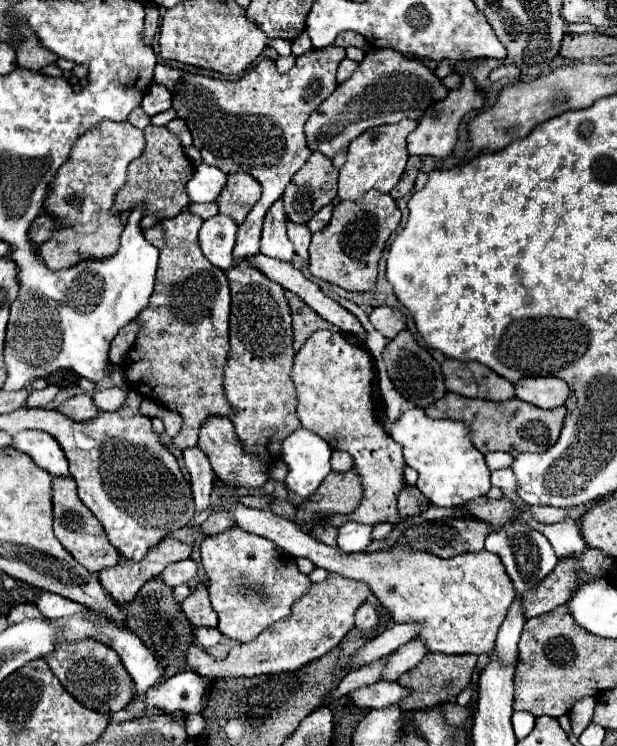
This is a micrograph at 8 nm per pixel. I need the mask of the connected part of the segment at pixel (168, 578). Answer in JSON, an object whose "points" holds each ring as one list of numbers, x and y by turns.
{"points":[[180,560,164,568,164,572,160,574,160,580,168,586,180,586,190,582,196,576,196,572,198,572,198,564,194,560]]}

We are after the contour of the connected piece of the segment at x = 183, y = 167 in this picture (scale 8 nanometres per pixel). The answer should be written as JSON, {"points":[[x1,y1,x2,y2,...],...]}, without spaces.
{"points":[[150,124,144,128,144,136,146,136,146,148,128,166,128,178,126,184,116,194,112,214,120,216,124,210,132,212,136,206,142,206,144,216,158,216,160,220,174,218,190,206,186,184,190,180,190,174,194,172,194,166,184,154,180,140,174,134,170,134,164,126]]}

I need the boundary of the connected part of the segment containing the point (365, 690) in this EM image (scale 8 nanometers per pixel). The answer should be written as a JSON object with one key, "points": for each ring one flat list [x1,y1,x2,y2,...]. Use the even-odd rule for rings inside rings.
{"points":[[376,682,370,686,356,688,346,694,358,708,384,708,388,704,400,702,404,696,408,696,408,690,400,686,398,682]]}

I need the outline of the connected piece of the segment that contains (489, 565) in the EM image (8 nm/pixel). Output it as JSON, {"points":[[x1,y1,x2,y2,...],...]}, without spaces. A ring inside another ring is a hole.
{"points":[[236,504,230,508,230,514,234,516,236,524,252,534,258,534,262,538,272,540,276,546,280,546,284,552,290,556,298,558,308,558,314,562,318,568,324,568,334,574,342,574,360,582,366,582,378,602,390,612,394,622,404,622,404,624,418,624,420,630,416,638,420,638,428,652,438,652,438,654,482,654,490,652,498,634,498,628,502,626,510,604,516,598,514,584,502,564,502,560,496,554,490,554,486,550,480,552,464,552,454,558,434,558,432,554,424,554,418,550,408,550,408,546,396,546,388,552,354,552,354,554,344,554,338,550,338,546,326,546,318,540,314,540,308,532,302,532,298,524,272,514,270,510,256,510,248,508,244,504]]}

